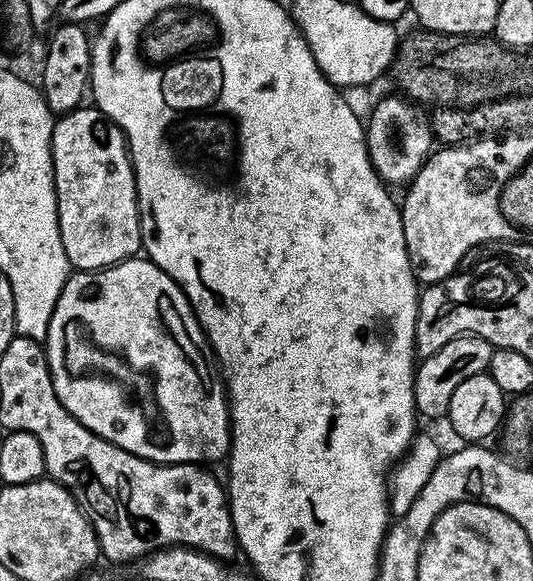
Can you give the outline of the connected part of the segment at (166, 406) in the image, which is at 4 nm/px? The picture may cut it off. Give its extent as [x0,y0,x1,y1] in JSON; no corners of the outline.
[45,255,231,465]

